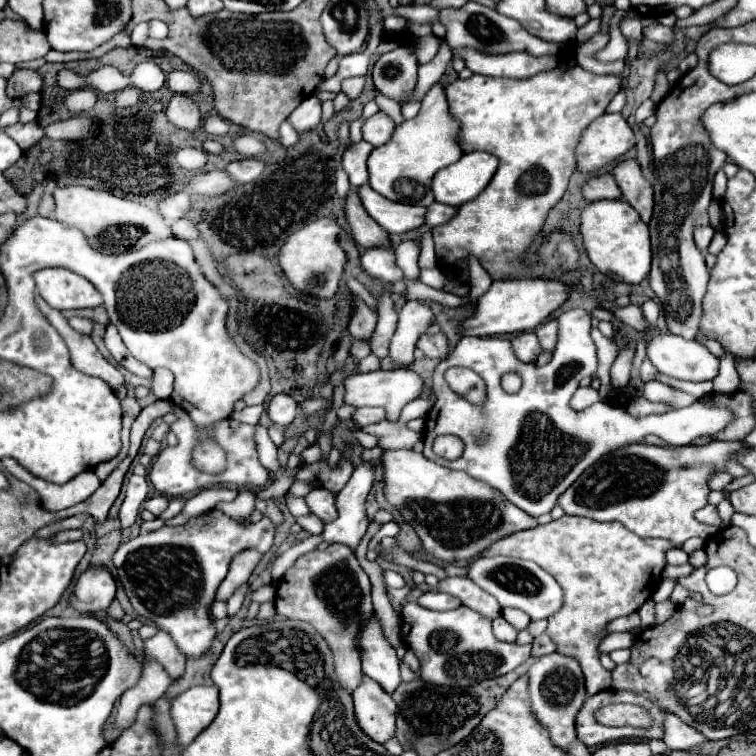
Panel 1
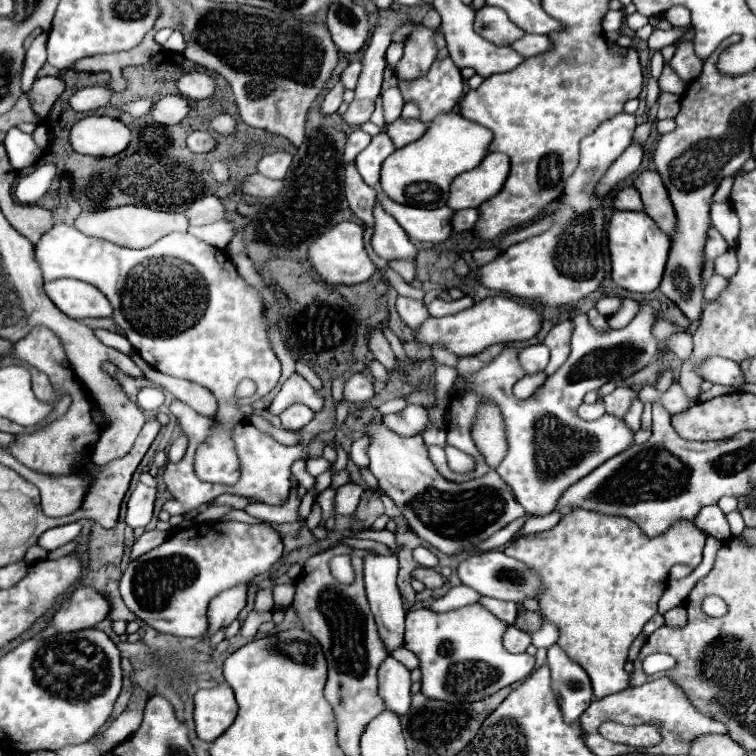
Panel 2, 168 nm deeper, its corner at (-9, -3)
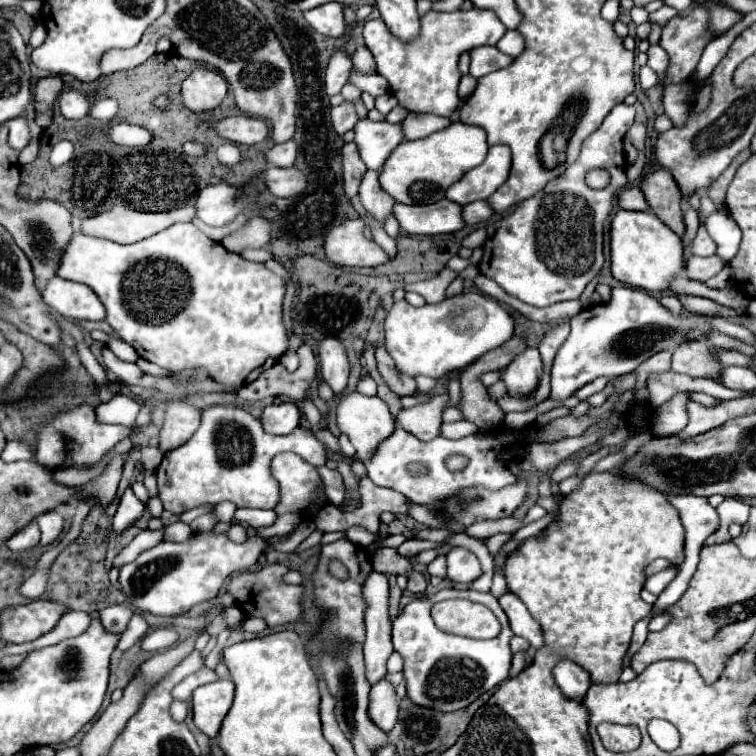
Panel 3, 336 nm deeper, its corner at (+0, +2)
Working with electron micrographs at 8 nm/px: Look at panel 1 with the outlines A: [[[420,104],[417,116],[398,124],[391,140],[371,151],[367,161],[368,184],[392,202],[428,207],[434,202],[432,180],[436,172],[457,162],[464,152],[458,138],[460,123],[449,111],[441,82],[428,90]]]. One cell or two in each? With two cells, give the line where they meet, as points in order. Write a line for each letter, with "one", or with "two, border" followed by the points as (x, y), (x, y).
A: one

